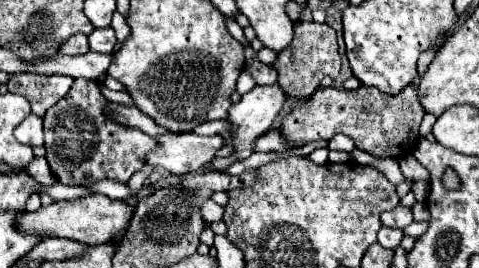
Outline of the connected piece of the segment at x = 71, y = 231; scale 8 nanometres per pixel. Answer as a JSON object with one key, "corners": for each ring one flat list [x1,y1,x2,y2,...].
{"corners":[[94,193,74,201,56,201,48,207,40,207,34,213,24,213,16,217,16,229,24,235,38,235,38,237,58,237,58,239,72,239,84,245,100,245,108,241,120,239,128,223,132,219,132,207,122,201,112,201,106,195]]}

